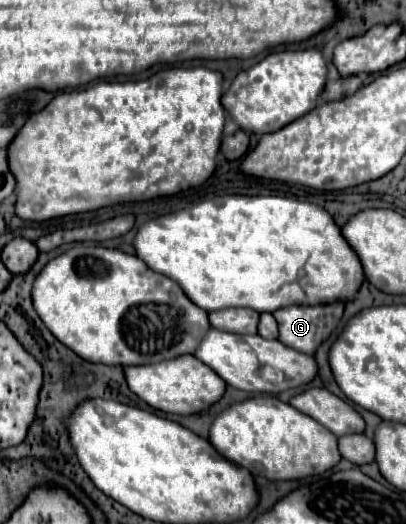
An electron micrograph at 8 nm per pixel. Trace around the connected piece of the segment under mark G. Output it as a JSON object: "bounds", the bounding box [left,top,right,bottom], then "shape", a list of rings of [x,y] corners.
{"bounds":[275,304,343,354],"shape":[[[343,304],[323,306],[289,306],[275,314],[279,324],[279,340],[303,354],[315,354],[319,344],[331,336],[343,316]]]}

